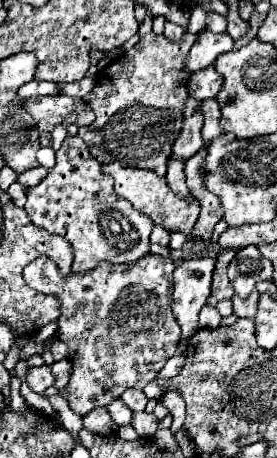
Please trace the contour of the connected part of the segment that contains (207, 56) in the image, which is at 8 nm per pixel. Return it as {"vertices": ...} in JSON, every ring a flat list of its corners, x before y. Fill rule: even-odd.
{"vertices":[[202,31,198,33,198,41,192,45,188,59,184,63,184,71,188,77,204,67,210,67,218,55,232,51,232,39,228,35,216,35,212,31],[222,37,222,39,220,39]]}

